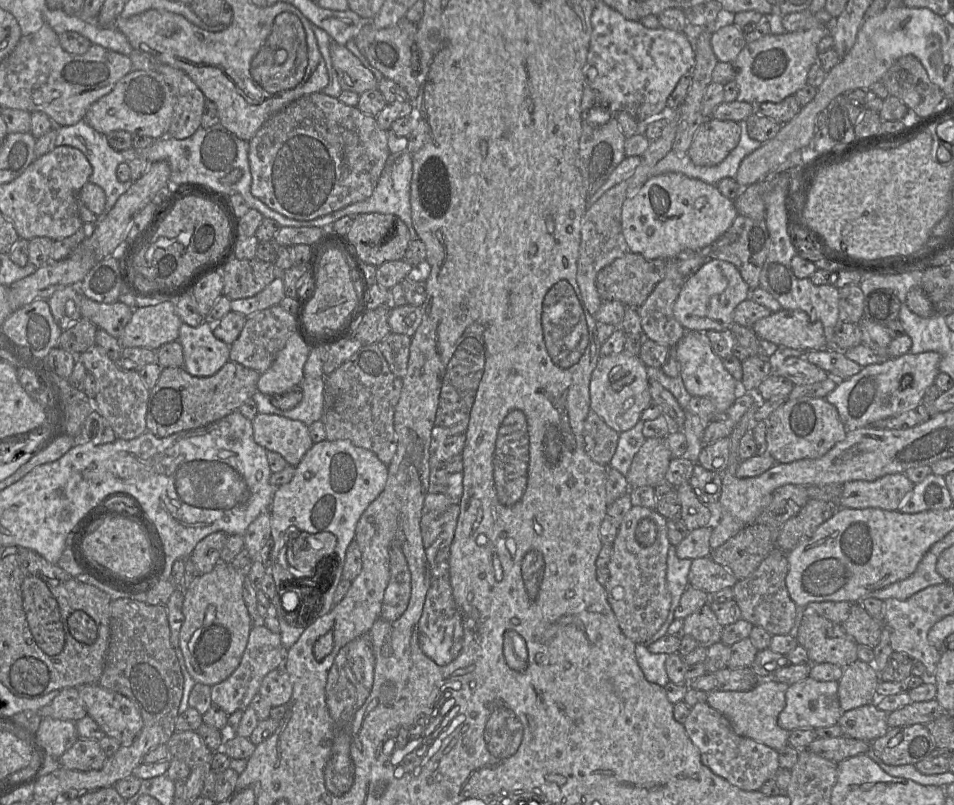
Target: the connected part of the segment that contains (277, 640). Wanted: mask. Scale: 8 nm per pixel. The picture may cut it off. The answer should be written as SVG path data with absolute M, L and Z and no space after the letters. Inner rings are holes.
M253 625L239 666L226 680L211 687L212 704L228 715L237 710L244 711L250 706L253 698L259 694L263 678L276 668L285 666L287 652L288 649L281 642L280 633L274 633L265 626Z

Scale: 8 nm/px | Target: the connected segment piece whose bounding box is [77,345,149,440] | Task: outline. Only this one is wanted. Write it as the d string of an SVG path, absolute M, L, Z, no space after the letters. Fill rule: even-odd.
M94 345L77 356L86 370L96 380L96 395L93 399L94 408L110 424L116 438L134 439L146 430L146 411L149 390L144 385L137 371L124 370L108 358L105 351Z

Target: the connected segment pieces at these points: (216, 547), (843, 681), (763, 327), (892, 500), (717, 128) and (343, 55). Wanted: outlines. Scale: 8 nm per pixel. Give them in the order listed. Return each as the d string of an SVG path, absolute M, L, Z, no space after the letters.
M218 531L211 533L200 540L195 546L191 560L195 564L199 574L210 573L221 560L221 552L227 542L228 535Z
M858 659L843 668L842 677L838 681L838 698L842 712L874 704L878 698L876 688L879 682L879 673L872 664Z
M780 310L758 320L751 328L759 339L797 351L826 349L821 322L812 320L800 310Z
M903 473L888 474L875 481L851 481L842 485L839 508L898 510L914 485Z
M708 118L697 129L687 155L698 166L720 164L738 145L739 122Z
M332 41L330 57L342 90L360 95L367 90L377 89L378 81L373 73L345 46Z

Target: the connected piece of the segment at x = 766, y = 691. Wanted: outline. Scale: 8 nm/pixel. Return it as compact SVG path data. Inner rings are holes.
M761 679L752 690L747 692L712 691L708 693L706 703L729 720L737 735L751 738L775 751L780 751L788 745L789 732L777 723L778 716L785 707L788 687L772 679Z

